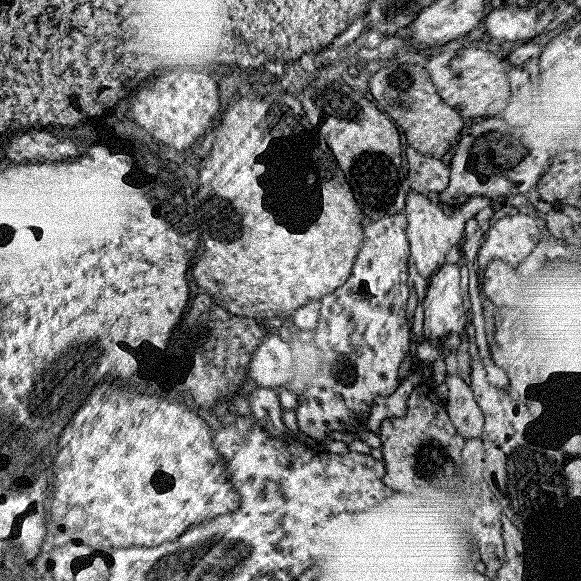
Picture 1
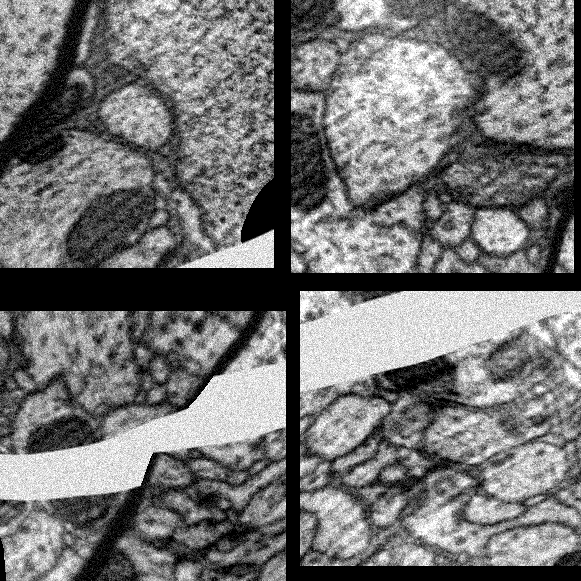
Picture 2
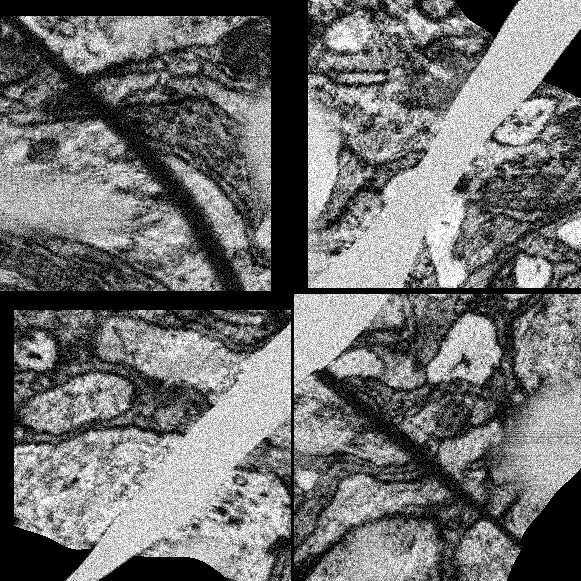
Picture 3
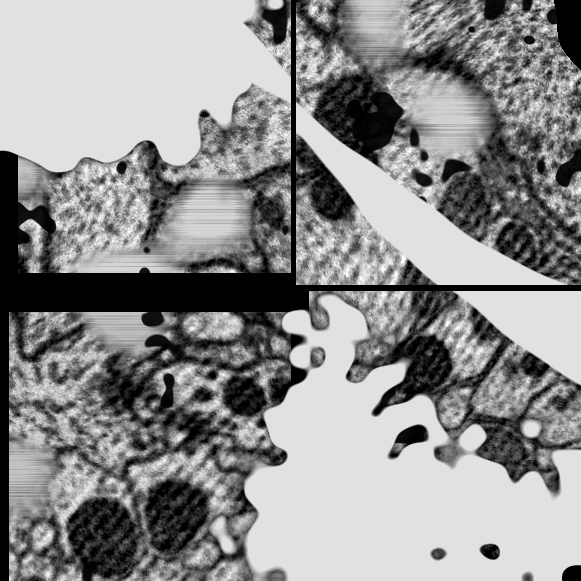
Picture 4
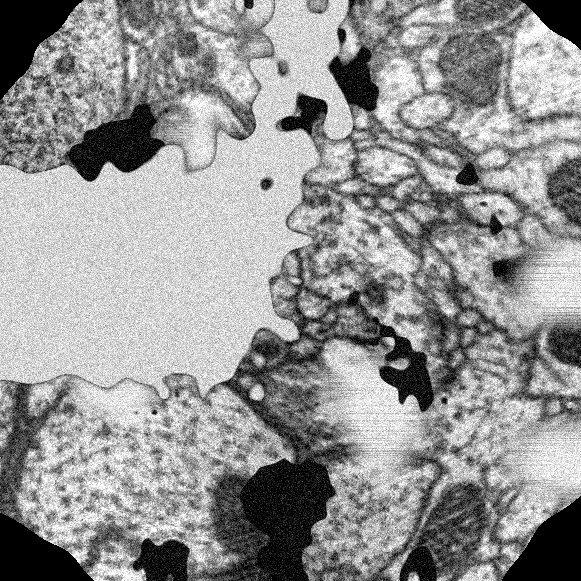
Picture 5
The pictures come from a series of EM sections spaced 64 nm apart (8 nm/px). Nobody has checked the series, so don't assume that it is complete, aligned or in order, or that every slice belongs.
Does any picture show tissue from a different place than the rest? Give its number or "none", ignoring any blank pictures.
3

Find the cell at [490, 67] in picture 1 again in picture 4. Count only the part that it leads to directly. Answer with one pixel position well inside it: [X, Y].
[556, 418]

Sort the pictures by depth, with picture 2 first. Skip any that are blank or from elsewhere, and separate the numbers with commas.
2, 5, 1, 4

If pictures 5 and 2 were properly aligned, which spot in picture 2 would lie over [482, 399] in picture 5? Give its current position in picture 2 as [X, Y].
[90, 332]

